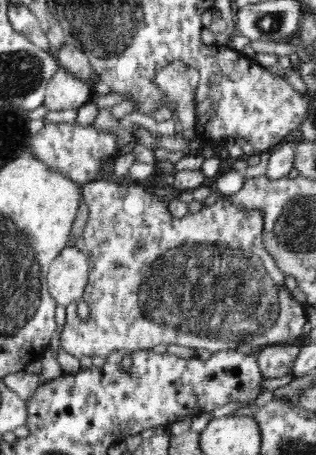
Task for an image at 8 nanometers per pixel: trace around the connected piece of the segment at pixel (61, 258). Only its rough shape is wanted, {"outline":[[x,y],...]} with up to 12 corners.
{"outline":[[65,247],[48,267],[48,292],[59,305],[81,299],[87,256]]}

